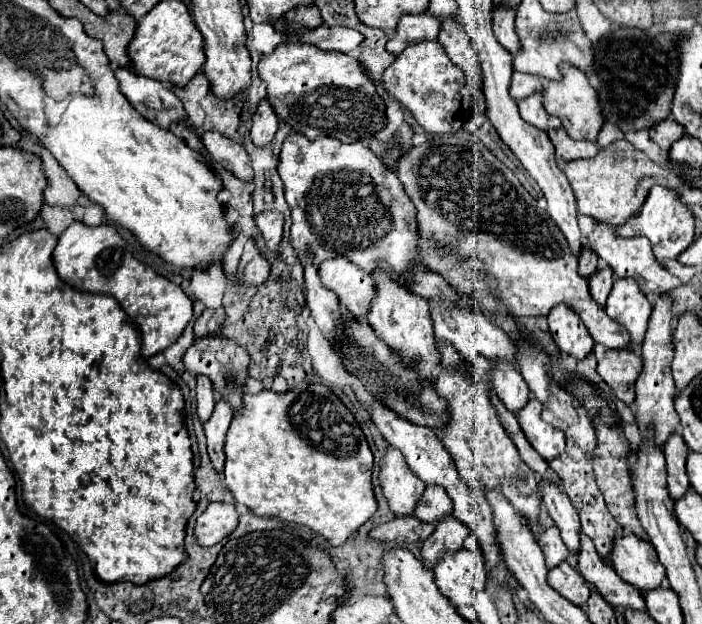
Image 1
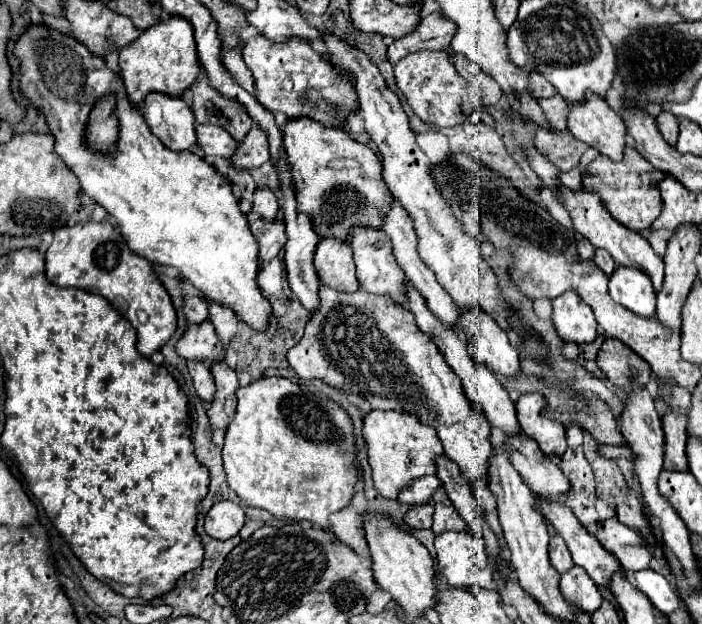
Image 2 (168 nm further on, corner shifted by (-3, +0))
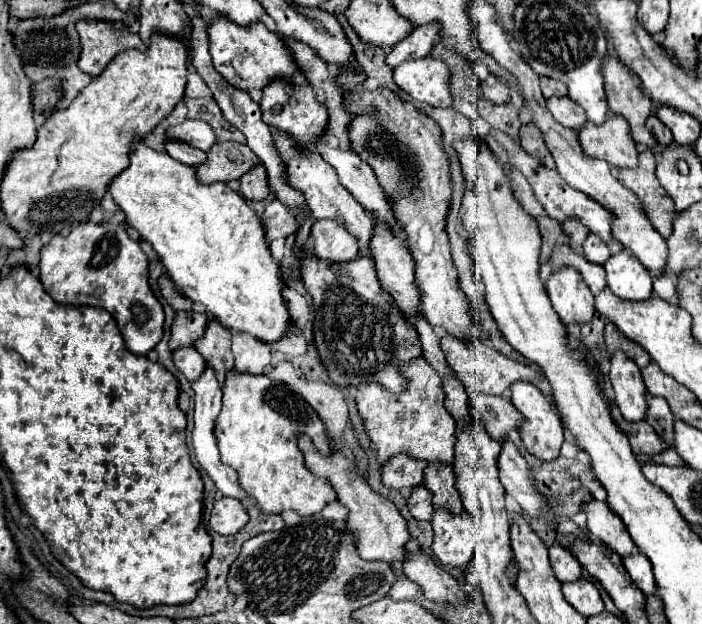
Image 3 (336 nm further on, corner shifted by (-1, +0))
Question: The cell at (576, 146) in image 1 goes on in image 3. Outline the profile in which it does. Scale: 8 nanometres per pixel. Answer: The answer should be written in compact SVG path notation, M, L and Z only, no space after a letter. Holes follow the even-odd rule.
M522 125L522 129L520 129L520 145L528 155L542 161L542 165L546 165L548 169L554 169L554 159L552 159L550 151L548 151L540 131L534 125Z

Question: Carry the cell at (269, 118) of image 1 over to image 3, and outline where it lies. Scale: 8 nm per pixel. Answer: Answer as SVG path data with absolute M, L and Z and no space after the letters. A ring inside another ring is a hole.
M224 141L216 143L208 153L206 163L196 167L196 175L202 183L214 183L214 181L230 181L240 179L248 169L258 165L258 157L246 143L236 141Z

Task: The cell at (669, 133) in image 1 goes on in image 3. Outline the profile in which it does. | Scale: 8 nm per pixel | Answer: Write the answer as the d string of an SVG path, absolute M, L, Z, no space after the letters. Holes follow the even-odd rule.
M652 113L650 117L648 117L648 121L646 121L646 127L652 131L652 135L656 137L656 141L662 145L662 147L668 147L668 145L672 145L674 143L674 139L672 139L672 131Z

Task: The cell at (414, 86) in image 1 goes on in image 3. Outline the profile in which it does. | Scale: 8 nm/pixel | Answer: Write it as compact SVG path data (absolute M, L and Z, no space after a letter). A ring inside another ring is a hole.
M428 55L424 59L410 59L404 61L394 69L394 83L404 89L412 99L428 103L432 107L452 107L452 93L450 93L450 69L444 61Z

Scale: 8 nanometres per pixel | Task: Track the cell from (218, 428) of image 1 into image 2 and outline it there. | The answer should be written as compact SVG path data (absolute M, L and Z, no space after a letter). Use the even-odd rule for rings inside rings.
M216 361L216 365L212 363L210 371L216 379L216 395L208 407L208 417L210 417L212 429L226 429L236 409L238 377L236 377L236 371L226 365L226 361Z

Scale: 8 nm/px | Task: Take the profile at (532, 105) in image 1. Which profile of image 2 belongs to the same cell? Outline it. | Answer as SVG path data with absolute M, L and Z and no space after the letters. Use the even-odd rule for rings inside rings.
M552 95L548 99L540 99L540 107L544 109L544 115L546 115L548 123L556 131L566 131L566 115L570 111L570 103L564 97Z

